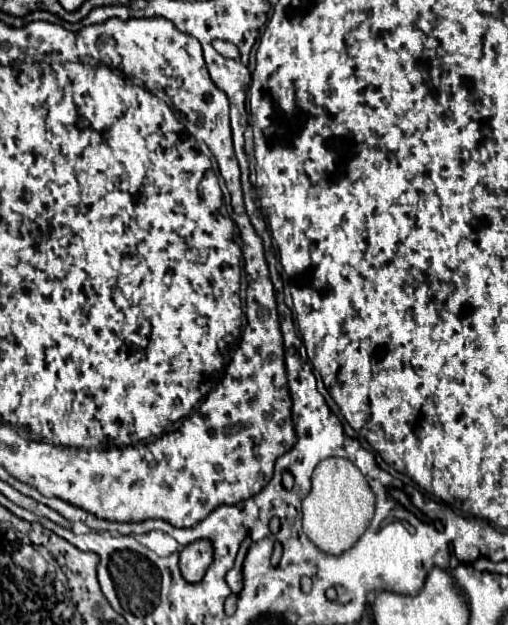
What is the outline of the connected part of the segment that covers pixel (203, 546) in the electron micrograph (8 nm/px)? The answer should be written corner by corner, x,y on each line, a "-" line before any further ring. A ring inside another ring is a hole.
199,539
181,551
181,575
187,583
197,583
203,579
205,571
213,561
213,545
207,539

